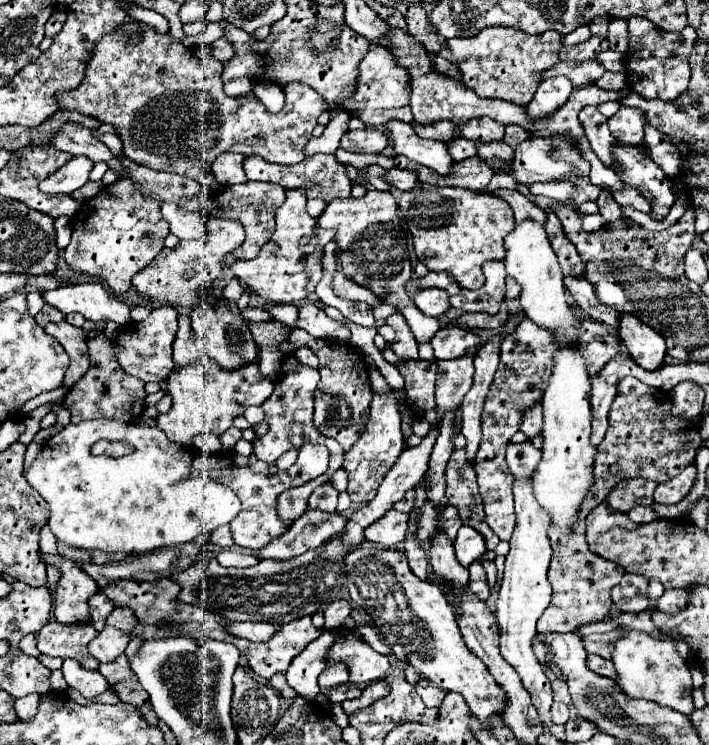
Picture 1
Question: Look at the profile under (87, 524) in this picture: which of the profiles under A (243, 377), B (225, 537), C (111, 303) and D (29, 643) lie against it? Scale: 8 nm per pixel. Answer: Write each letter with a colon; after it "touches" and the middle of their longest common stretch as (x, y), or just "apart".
A: touches (171, 440)
B: touches (218, 527)
C: apart
D: apart

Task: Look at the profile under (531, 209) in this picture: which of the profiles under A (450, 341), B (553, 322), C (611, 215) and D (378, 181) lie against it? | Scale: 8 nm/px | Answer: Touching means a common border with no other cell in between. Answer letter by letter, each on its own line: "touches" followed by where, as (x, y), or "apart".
A: apart
B: touches (532, 220)
C: apart
D: apart

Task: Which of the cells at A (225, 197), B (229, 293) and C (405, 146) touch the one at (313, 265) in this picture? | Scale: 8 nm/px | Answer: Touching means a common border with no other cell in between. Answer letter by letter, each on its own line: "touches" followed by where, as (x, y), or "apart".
A: touches (271, 234)
B: touches (239, 281)
C: apart

